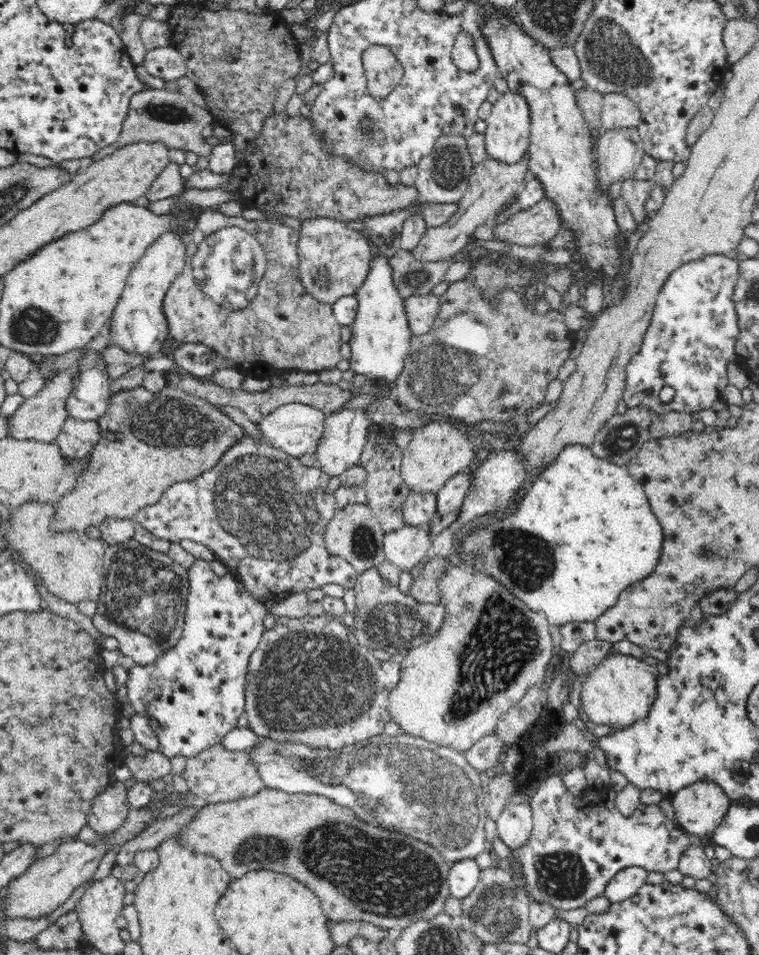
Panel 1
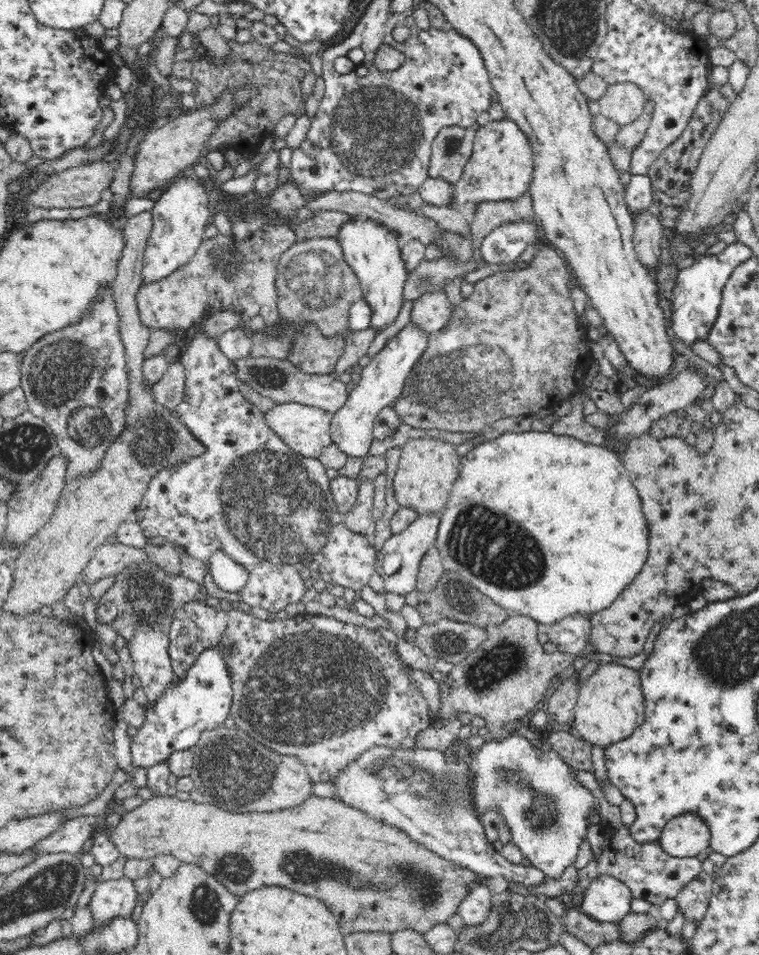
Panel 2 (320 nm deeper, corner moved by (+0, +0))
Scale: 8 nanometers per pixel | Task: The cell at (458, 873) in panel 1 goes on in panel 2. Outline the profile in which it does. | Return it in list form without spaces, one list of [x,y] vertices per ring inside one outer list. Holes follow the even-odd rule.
[[[474,884],[469,895],[460,903],[457,913],[461,916],[463,926],[477,927],[490,916],[491,897],[487,884]]]

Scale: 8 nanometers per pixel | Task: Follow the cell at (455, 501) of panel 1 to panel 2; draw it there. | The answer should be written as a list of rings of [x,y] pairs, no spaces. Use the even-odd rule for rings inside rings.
[[[440,514],[418,516],[402,532],[393,534],[385,540],[379,550],[376,563],[376,571],[382,577],[384,593],[406,597],[416,590],[421,560],[429,548],[436,544],[439,522]]]

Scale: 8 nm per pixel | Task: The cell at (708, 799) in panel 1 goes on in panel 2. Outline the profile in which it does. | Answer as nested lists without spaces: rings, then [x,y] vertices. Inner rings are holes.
[[[686,813],[666,823],[659,843],[666,854],[674,858],[692,858],[709,850],[710,831],[702,819]]]

